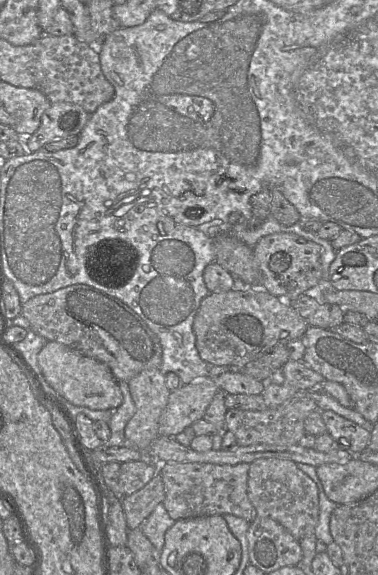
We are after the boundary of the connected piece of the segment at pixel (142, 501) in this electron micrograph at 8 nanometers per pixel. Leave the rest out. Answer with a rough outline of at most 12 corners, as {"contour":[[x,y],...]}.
{"contour":[[158,472],[122,498],[128,529],[136,529],[165,497]]}

